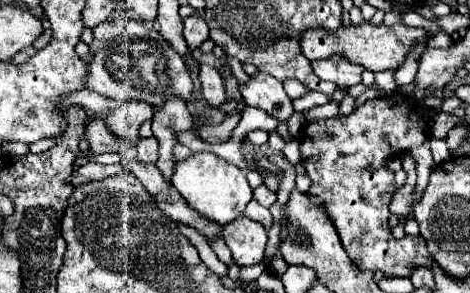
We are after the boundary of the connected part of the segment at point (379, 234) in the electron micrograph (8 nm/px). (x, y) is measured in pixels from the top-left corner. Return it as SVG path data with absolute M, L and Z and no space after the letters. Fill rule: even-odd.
M370 99L358 107L352 115L340 119L320 119L304 127L306 139L300 145L302 163L312 179L310 195L324 199L324 207L334 221L342 245L348 257L358 269L384 271L386 277L410 277L414 267L432 267L432 257L426 251L426 241L419 236L406 235L403 239L394 239L388 227L388 203L396 191L394 173L386 169L386 161L402 159L412 147L424 143L430 137L428 119L418 113L418 103L412 105L410 99L394 99L392 105L382 105L380 99Z

